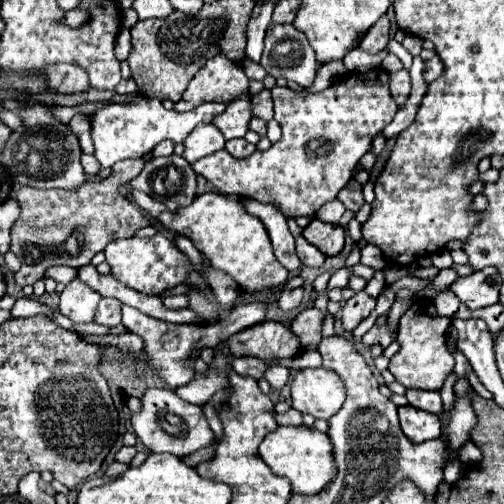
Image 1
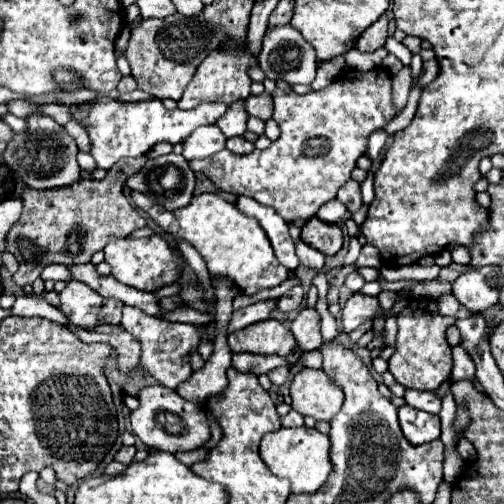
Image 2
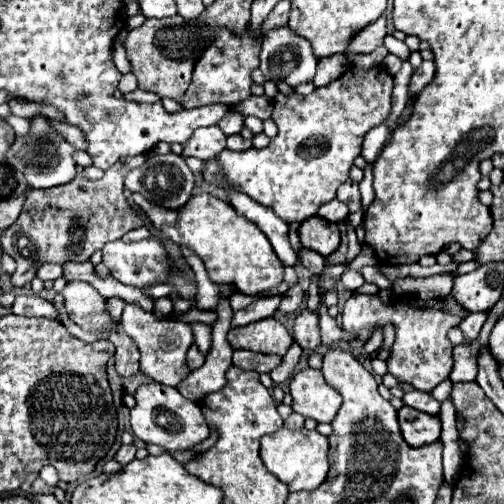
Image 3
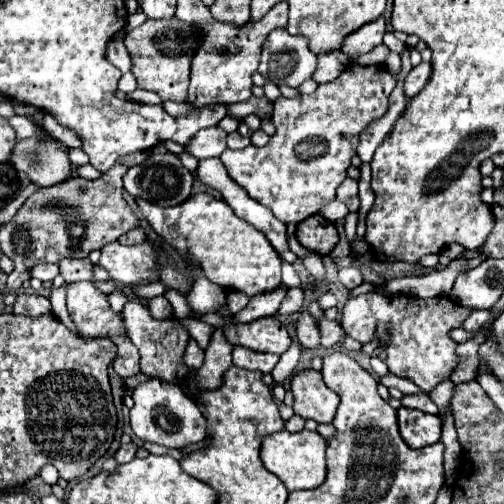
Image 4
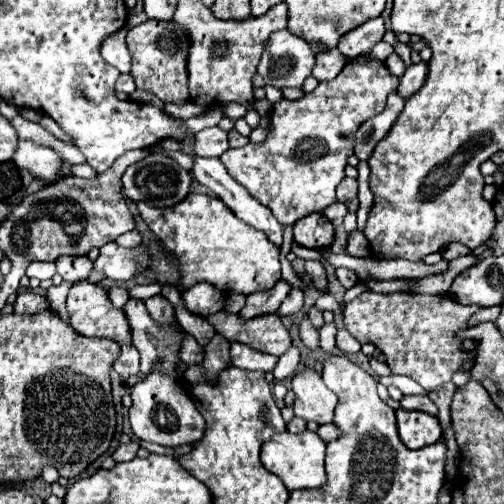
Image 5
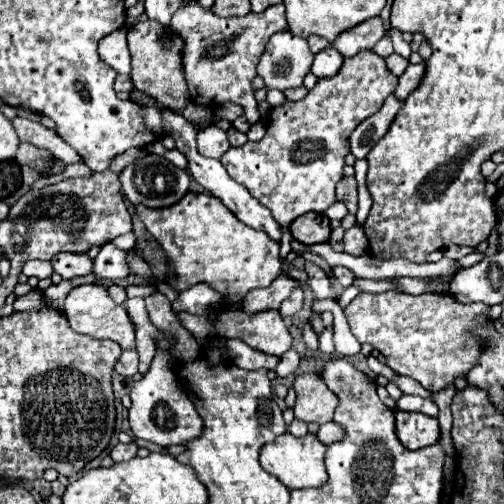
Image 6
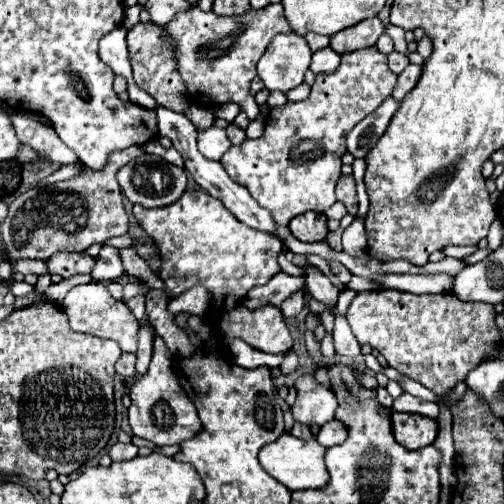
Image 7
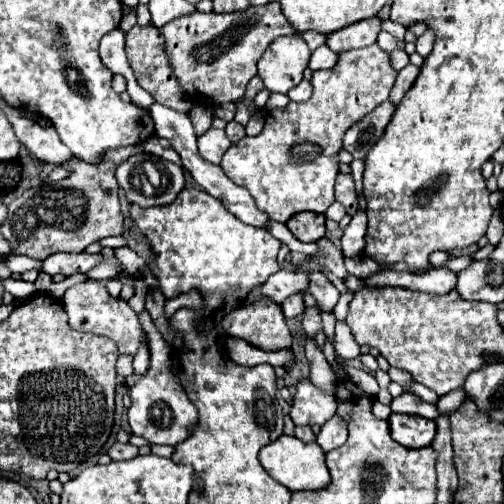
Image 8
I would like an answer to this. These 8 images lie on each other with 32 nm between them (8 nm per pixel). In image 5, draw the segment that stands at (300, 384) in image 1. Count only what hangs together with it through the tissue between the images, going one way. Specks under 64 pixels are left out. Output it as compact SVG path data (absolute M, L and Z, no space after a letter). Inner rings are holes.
M306 370L296 374L292 380L292 390L296 394L294 414L298 418L304 418L306 422L312 420L318 424L332 422L338 398L332 390L326 388L318 372Z

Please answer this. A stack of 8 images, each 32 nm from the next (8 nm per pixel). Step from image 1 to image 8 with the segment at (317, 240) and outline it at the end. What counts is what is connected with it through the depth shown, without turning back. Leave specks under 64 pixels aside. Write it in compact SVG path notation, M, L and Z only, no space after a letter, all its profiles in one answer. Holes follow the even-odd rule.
M298 212L296 216L292 216L292 220L288 220L286 226L300 242L316 242L326 234L324 220L324 216L314 212Z

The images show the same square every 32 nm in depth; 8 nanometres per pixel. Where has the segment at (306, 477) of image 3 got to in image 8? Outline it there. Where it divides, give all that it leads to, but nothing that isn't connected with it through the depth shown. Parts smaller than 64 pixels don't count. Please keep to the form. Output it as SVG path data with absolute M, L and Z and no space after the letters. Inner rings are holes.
M282 434L278 440L274 440L272 444L264 446L260 450L260 462L266 468L266 472L276 482L286 486L290 492L296 492L296 490L316 492L316 490L326 488L332 482L330 472L328 472L328 468L324 464L324 452L316 442L306 444L306 442L302 442L302 440L294 438L294 436L284 436Z

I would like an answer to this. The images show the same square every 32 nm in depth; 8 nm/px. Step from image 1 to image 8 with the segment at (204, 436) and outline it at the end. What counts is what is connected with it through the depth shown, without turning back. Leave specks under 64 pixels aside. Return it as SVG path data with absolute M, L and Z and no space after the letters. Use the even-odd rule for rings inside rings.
M144 310L138 314L138 318L146 332L146 338L148 338L150 368L130 390L132 406L128 410L128 422L130 422L132 434L146 438L150 444L174 446L174 444L180 444L182 440L186 440L188 428L198 420L198 412L196 412L196 406L188 400L180 380L176 376L172 376L172 372L170 372L170 346L158 332L150 312Z

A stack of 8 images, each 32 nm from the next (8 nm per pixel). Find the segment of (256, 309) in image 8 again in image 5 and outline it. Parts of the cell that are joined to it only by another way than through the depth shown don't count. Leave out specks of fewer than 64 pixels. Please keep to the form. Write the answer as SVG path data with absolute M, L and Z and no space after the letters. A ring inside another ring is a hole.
M222 310L222 312L208 316L208 322L226 340L230 340L230 342L238 340L238 342L248 344L250 348L266 352L266 354L282 356L292 346L292 338L278 314L242 320L240 314Z

